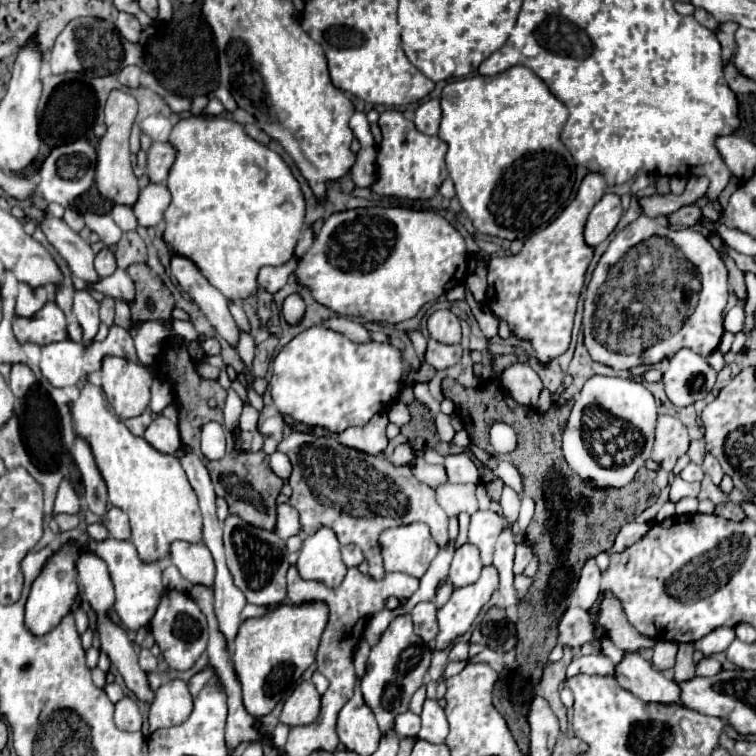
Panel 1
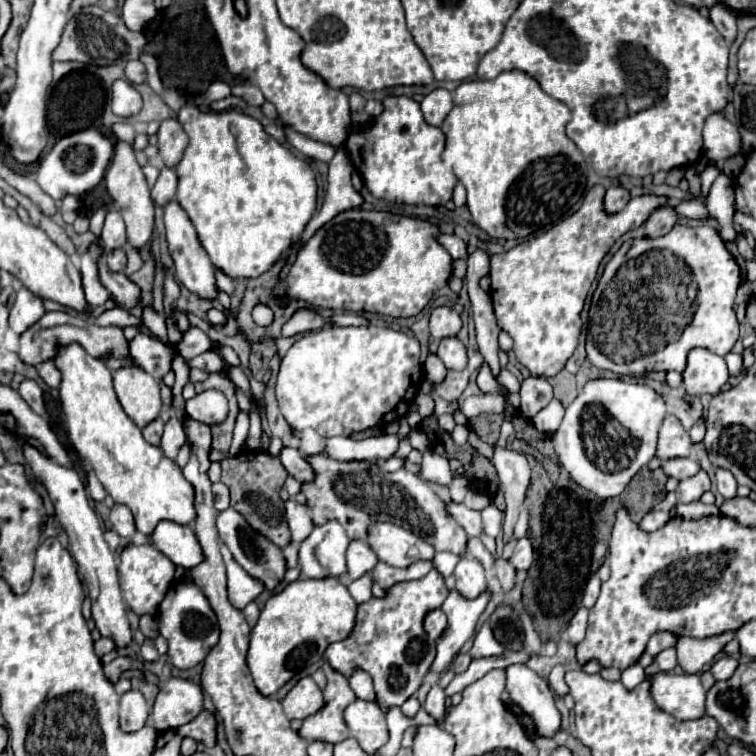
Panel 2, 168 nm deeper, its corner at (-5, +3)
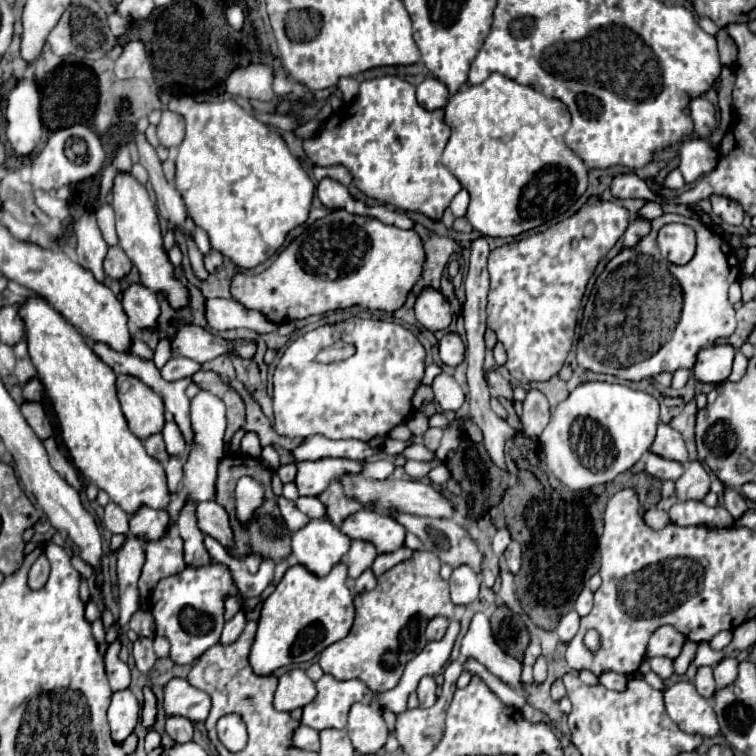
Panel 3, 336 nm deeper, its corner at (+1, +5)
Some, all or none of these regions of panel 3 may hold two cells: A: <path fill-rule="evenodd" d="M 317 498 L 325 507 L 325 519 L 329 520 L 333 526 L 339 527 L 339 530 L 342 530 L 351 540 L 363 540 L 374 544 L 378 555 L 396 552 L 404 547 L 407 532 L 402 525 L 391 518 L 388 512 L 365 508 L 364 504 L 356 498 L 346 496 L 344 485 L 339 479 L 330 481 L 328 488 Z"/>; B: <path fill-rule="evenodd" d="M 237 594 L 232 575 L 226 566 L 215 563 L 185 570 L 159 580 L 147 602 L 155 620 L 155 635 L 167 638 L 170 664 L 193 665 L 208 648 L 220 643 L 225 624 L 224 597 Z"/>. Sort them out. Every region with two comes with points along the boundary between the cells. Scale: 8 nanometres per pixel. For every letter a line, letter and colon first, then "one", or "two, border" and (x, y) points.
A: two, border (364, 507), (352, 513), (338, 526)
B: one

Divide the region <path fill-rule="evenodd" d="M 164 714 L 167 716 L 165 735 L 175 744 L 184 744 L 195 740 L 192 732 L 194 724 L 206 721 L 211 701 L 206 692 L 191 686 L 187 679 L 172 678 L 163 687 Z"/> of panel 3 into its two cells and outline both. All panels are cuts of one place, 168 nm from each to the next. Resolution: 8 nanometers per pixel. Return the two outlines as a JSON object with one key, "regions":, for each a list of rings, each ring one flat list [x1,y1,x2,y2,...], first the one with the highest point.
{"regions":[[[172,678,163,687,164,714,167,718,181,716,194,724,206,721,211,701,206,692,191,686,187,679]],[[174,716,166,720,165,735,170,736,175,744,184,744,195,740,192,732,195,733,196,729,194,723,188,718,181,716]]]}

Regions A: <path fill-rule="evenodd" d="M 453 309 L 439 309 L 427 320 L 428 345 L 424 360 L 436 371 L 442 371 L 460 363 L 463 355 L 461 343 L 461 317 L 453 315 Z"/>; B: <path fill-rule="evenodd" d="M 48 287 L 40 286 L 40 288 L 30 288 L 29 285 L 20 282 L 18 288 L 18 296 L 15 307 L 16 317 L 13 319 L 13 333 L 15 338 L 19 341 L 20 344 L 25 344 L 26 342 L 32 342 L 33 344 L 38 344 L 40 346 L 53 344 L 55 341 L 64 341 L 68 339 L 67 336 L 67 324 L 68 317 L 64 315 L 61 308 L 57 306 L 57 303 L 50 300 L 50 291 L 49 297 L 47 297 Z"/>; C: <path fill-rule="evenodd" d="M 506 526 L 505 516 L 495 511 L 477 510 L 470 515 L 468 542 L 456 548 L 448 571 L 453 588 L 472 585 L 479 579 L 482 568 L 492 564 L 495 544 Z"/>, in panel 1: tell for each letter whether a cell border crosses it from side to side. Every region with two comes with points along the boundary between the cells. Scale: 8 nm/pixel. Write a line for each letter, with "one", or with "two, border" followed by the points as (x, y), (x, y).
A: two, border (429, 337), (445, 344), (459, 344)
B: two, border (50, 300), (30, 316), (16, 316)
C: two, border (468, 542), (478, 549), (483, 566)

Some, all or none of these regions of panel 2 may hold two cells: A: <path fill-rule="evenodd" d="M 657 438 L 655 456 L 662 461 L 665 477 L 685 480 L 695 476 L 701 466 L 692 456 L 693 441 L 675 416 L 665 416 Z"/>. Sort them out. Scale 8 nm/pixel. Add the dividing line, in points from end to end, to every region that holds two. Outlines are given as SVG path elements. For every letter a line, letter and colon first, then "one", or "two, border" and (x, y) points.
A: two, border (691, 456), (672, 457), (662, 461)

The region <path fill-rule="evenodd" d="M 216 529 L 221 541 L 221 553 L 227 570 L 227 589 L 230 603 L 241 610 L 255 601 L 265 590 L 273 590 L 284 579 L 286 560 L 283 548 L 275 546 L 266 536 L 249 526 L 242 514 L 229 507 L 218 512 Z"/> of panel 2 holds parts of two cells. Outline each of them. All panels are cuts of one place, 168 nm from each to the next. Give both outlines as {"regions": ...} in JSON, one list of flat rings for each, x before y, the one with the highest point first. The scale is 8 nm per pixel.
{"regions":[[[232,507,218,512,218,517,216,517,216,529,218,530,219,540,230,549,234,560,236,560,250,576,262,580,262,583,266,586,266,591,272,591,283,581,284,573,286,573,287,570,283,548,275,546,266,536,252,529,248,522,246,522,246,519,242,517,242,514,236,512]],[[221,543,221,553,227,570,227,589,230,603,234,608,242,611,249,602,255,601,265,591,266,586,262,580,250,576,234,560,230,549,224,543]]]}

